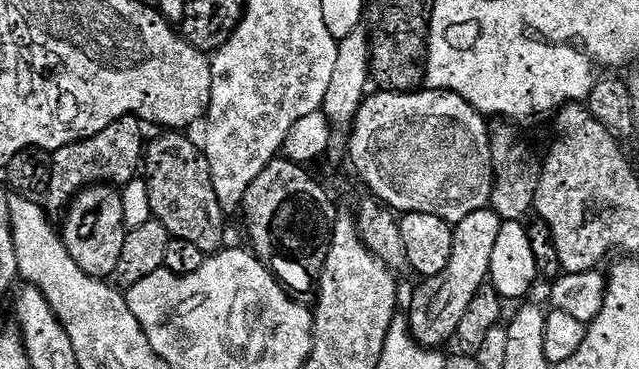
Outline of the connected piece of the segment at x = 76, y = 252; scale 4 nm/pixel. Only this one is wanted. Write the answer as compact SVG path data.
M113 185L86 187L75 196L64 212L65 228L60 228L61 240L65 243L71 261L96 279L108 280L116 276L119 256L123 253L123 241L127 234L124 223L122 192Z

